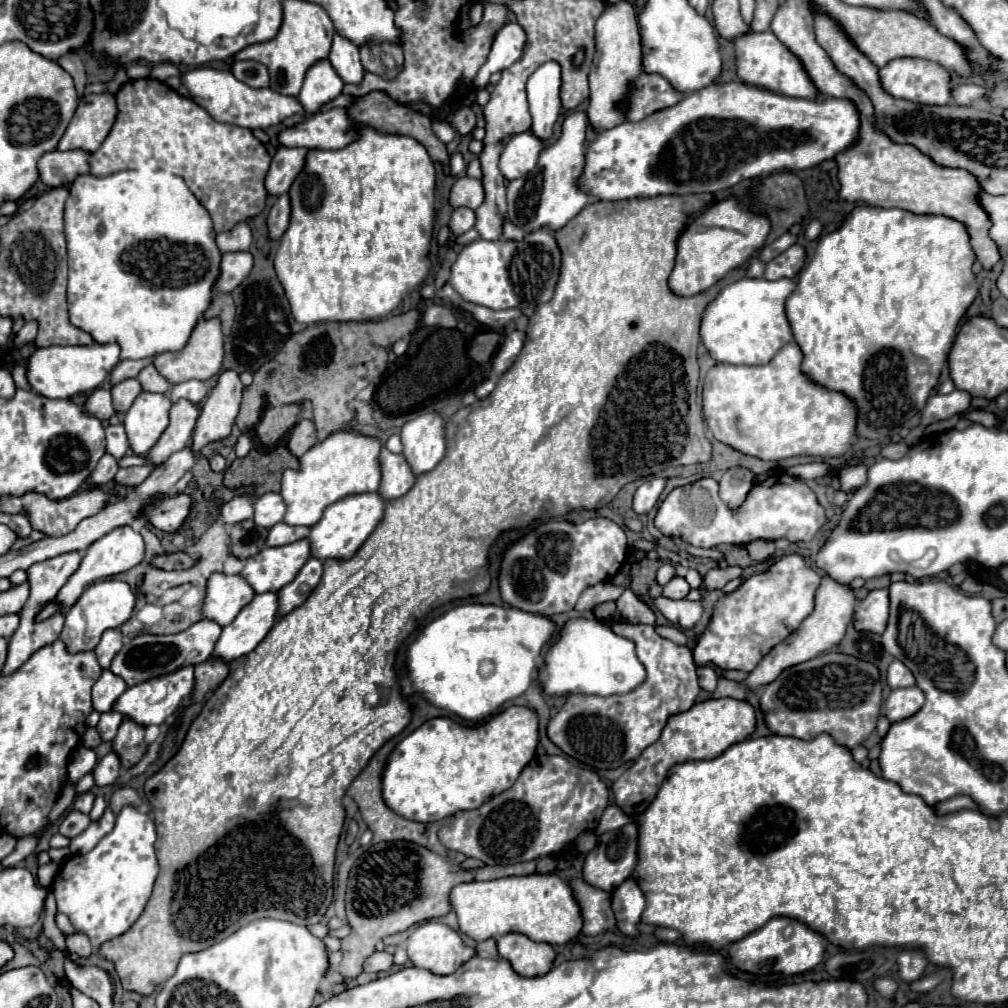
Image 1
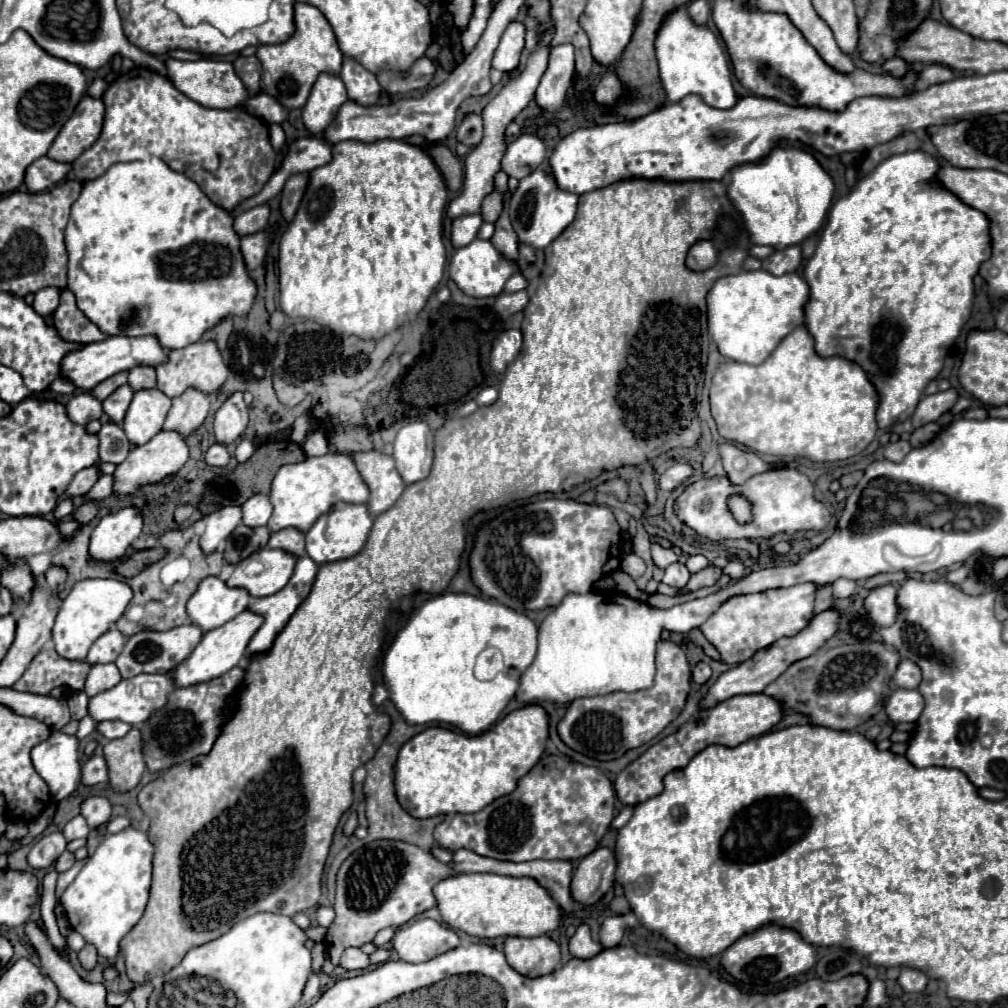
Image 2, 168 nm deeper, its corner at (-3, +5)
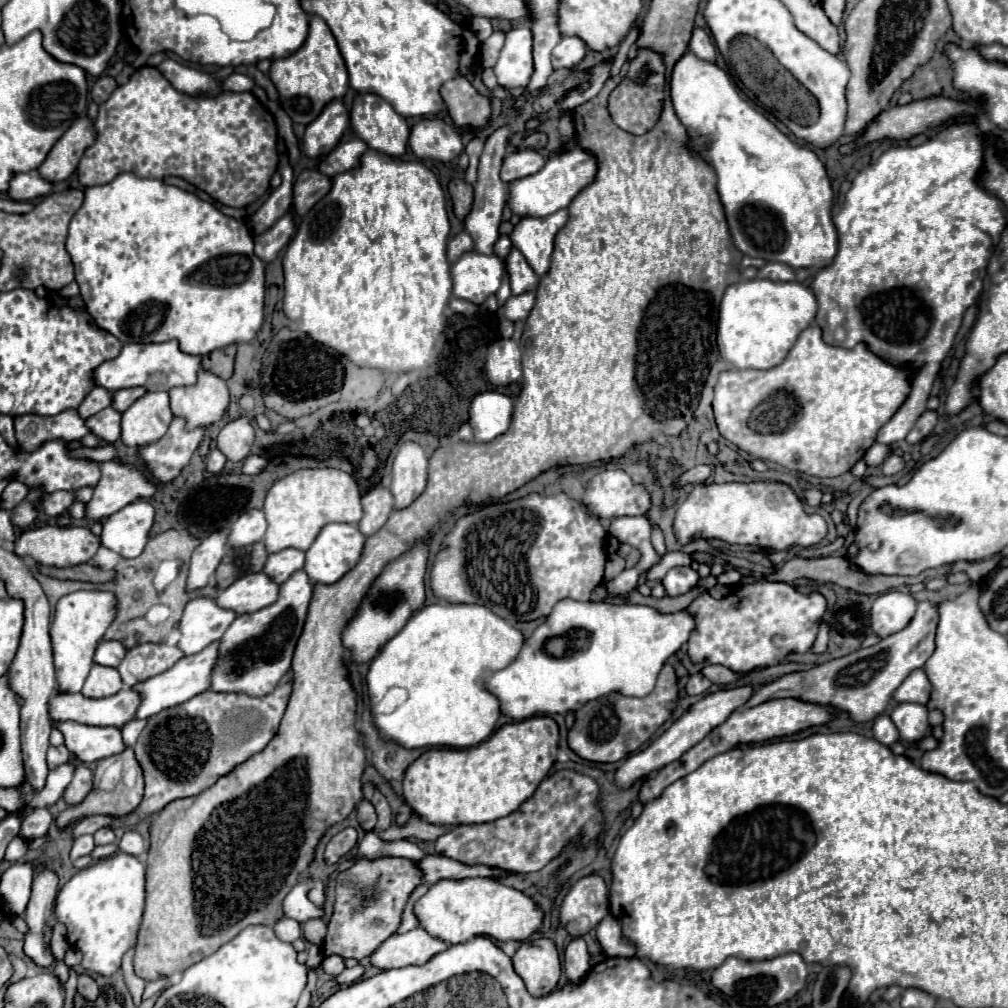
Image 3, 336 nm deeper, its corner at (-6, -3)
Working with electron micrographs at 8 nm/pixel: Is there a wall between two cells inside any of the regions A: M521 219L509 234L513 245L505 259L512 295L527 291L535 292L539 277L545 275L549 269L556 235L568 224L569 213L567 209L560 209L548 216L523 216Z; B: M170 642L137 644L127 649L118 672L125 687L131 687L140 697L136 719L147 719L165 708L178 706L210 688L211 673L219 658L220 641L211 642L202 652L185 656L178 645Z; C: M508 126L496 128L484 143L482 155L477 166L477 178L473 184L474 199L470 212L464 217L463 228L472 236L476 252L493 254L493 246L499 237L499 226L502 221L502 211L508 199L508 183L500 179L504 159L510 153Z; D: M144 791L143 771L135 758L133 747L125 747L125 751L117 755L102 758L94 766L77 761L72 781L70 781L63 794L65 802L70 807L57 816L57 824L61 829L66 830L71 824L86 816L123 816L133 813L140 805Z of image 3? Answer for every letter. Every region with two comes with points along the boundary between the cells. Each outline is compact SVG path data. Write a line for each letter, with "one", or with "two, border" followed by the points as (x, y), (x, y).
A: two, border (513, 244), (531, 269), (539, 276)
B: two, border (184, 656), (180, 657), (164, 671), (130, 686)
C: one
D: two, border (94, 766), (92, 769), (93, 786), (81, 801), (70, 805)

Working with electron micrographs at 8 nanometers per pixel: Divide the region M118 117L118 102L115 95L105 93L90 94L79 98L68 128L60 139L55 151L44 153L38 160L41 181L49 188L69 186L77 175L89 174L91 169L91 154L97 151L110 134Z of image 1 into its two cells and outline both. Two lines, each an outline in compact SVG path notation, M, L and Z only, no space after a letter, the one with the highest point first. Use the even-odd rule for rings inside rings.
M104 92L79 98L77 109L57 149L83 149L94 153L110 134L117 117L118 102L114 94Z
M83 149L44 153L38 160L41 181L49 188L69 186L77 175L89 174L91 153Z

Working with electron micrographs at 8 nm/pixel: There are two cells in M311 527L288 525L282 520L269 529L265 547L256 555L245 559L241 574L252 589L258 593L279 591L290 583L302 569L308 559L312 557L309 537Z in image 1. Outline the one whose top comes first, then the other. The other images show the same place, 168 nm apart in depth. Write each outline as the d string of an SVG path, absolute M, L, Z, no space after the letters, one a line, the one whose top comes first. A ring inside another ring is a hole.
M282 520L269 529L265 546L279 547L309 537L311 527L288 525Z
M308 538L279 547L265 546L256 555L245 559L241 574L257 594L277 592L296 578L311 557Z

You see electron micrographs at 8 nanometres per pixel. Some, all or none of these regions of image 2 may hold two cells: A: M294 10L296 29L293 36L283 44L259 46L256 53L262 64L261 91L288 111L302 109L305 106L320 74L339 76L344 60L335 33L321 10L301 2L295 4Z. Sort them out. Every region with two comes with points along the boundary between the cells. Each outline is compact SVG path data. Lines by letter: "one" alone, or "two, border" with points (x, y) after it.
A: one

